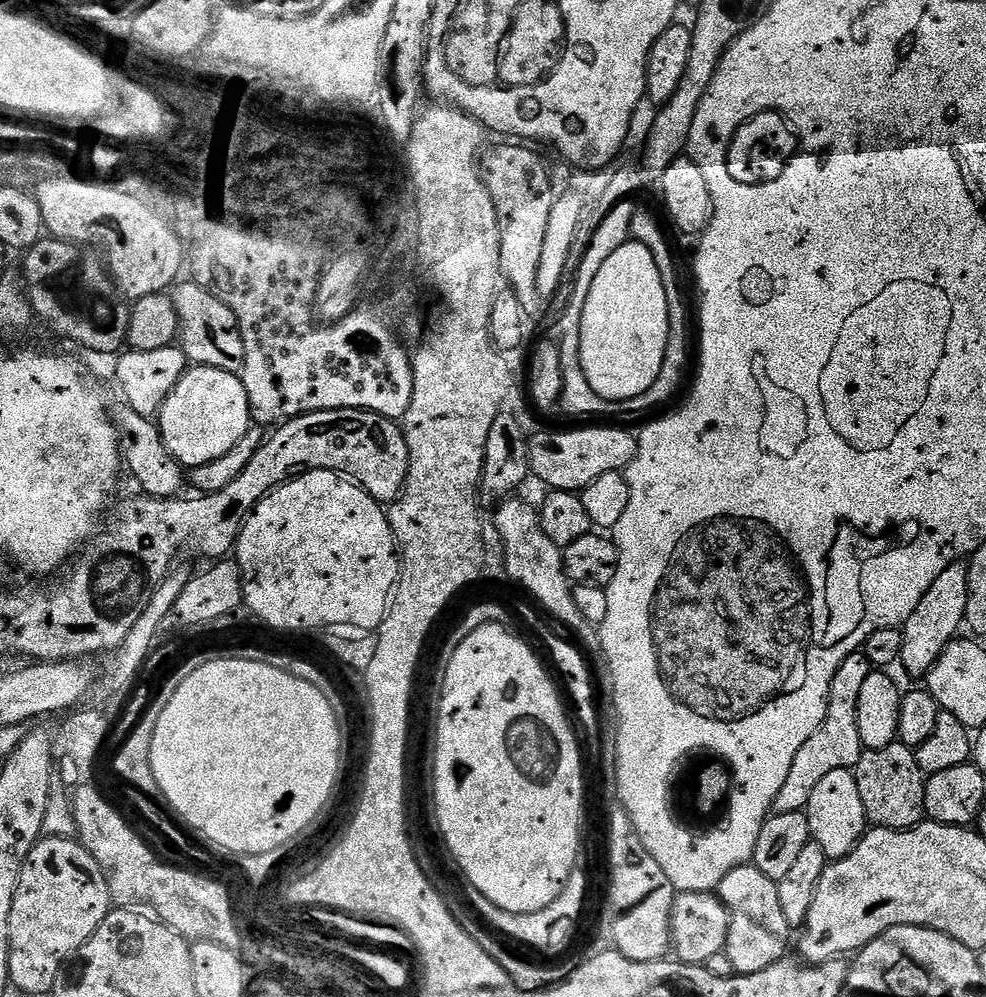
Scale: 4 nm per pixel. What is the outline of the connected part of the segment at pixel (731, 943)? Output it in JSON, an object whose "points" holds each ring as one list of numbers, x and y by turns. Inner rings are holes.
{"points":[[755,866,735,868,726,874,726,878,722,878,718,895,730,918,723,952,730,958,733,973,742,976,754,974,758,970,766,970,766,966,774,966,774,962,789,955,790,929,778,902,777,881,766,878,766,874,762,874,762,870]]}

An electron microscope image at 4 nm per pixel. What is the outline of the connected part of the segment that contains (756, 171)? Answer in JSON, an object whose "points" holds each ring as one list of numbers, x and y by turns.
{"points":[[768,108,756,109,755,113,740,120,740,124,728,133,728,142,724,144,724,176,728,176,732,184,740,184,740,188,766,188,776,184,803,155,802,134,795,117,789,116,782,124,766,110]]}

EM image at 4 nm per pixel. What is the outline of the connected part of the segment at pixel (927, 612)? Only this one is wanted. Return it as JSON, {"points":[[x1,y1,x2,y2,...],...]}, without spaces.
{"points":[[961,562,942,570,930,590,918,602,914,614,905,622,902,629,902,654,899,667,904,667,910,675,918,678,927,677,928,671,935,666,938,658,946,650,946,646,961,635,960,627,965,627,966,606,968,605,968,565]]}

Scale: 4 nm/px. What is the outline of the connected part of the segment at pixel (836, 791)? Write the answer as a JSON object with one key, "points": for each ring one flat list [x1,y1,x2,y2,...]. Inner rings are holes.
{"points":[[843,768,826,774,818,786,814,786,814,794,810,794,810,802,806,809,810,826,811,843,822,846,829,861,840,860,861,838,869,827,866,806,862,806,862,797,858,794,858,782,855,771]]}

